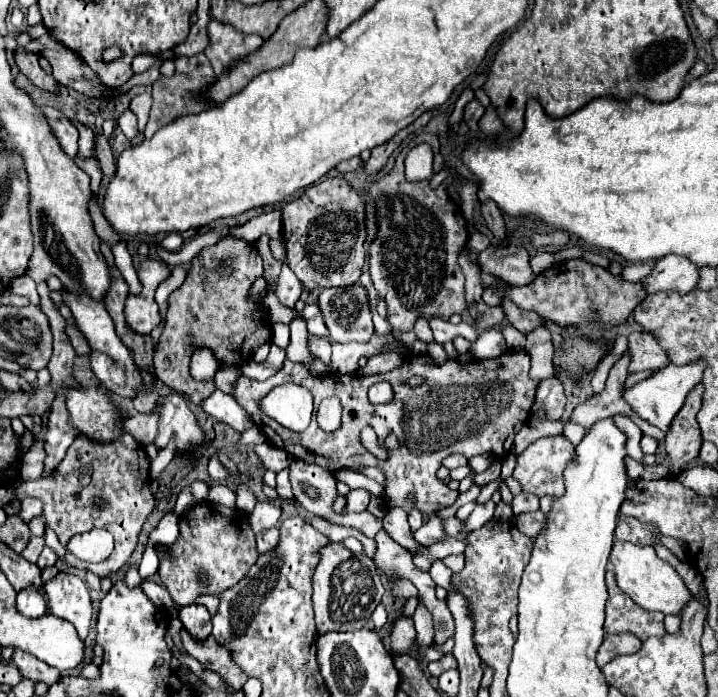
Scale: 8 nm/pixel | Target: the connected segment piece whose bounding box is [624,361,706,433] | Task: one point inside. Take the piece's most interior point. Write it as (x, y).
(657, 399)

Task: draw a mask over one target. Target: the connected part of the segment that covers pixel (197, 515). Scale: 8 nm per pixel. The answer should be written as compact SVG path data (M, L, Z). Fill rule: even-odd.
M200 501L192 505L180 521L180 535L172 545L158 545L156 553L160 557L158 575L162 585L170 591L176 607L186 607L196 601L196 597L222 591L236 585L242 575L258 559L254 531L248 523L248 517L240 511L214 505L210 501ZM168 549L168 555L166 555Z

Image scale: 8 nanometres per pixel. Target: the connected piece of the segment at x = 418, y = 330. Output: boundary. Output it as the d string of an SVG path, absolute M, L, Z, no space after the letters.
M418 319L416 321L416 325L414 325L414 333L416 333L416 337L420 339L420 341L432 341L432 331L430 331L430 325L428 325L428 321L426 319Z

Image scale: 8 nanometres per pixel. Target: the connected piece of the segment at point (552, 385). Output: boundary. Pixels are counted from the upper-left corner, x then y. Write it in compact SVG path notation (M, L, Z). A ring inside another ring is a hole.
M552 377L552 379L546 379L546 381L540 383L538 393L536 393L536 401L534 401L534 407L532 407L532 413L544 411L548 421L558 421L562 417L564 405L566 405L564 387L562 387L560 381L556 381Z

